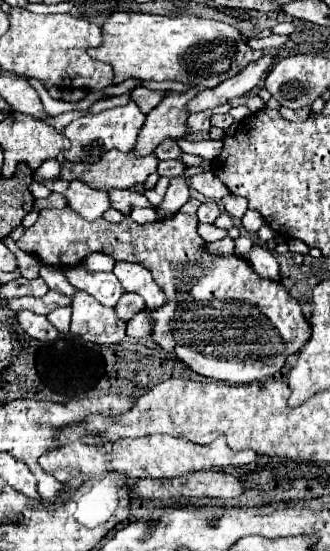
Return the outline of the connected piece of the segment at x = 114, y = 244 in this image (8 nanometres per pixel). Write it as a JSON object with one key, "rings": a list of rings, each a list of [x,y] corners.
{"rings":[[[71,208],[61,210],[41,210],[37,222],[25,230],[25,234],[17,240],[17,246],[49,266],[55,266],[55,256],[59,258],[59,266],[77,266],[84,258],[93,252],[105,252],[115,260],[139,262],[151,270],[153,280],[167,294],[167,304],[151,312],[153,324],[153,340],[167,352],[173,352],[181,362],[185,362],[193,372],[231,382],[231,384],[247,384],[253,380],[263,380],[277,374],[287,356],[295,354],[309,340],[311,328],[305,320],[299,302],[289,296],[277,280],[261,278],[245,258],[235,254],[231,256],[215,256],[205,250],[205,240],[197,234],[197,216],[175,214],[167,220],[157,220],[153,224],[137,224],[129,216],[119,224],[111,224],[103,218],[95,222],[87,222]]]}

